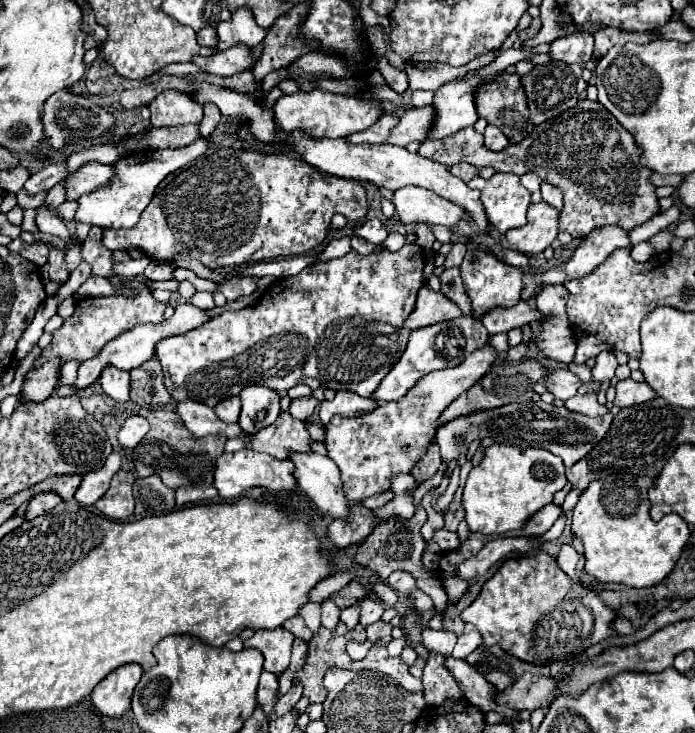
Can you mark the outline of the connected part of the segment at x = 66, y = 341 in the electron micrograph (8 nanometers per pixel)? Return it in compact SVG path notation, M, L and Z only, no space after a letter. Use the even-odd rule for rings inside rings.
M144 255L138 259L128 259L124 263L116 263L112 269L114 275L120 279L118 283L114 283L116 293L102 297L102 299L78 299L74 315L64 319L62 327L54 331L50 345L46 349L42 349L38 359L34 359L34 367L42 367L46 361L52 361L52 359L60 359L60 363L92 359L102 351L102 347L106 343L116 339L120 333L132 329L134 325L138 325L138 323L160 323L164 319L166 305L154 301L150 289L142 281L136 279L138 275L144 275L144 269L148 263L150 263L150 259ZM126 287L136 291L134 297L126 297L122 293Z

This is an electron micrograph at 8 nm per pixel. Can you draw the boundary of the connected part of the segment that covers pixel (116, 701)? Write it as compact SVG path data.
M122 665L104 677L92 691L94 705L108 717L124 717L130 711L132 691L140 681L144 669L140 665Z

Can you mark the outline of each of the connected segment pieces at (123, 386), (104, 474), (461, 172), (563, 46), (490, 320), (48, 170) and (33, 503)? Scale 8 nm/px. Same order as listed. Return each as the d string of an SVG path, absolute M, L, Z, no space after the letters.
M104 367L100 375L100 385L108 397L114 401L128 401L128 389L130 389L130 377L128 371L120 371L118 367Z
M112 453L108 455L108 459L104 461L104 465L96 471L90 471L88 475L84 475L74 499L80 503L80 505L94 505L104 493L106 489L110 487L110 479L112 475L120 469L120 455L118 453Z
M458 163L458 165L452 165L452 167L450 167L450 173L468 183L470 179L474 179L474 177L478 175L478 169L472 167L472 165L468 165L468 163Z
M570 33L566 37L552 41L550 57L554 61L564 61L568 65L578 63L584 67L592 59L592 35L590 33L576 33L576 35Z
M520 301L514 307L494 309L486 313L482 317L482 325L488 329L490 335L494 335L494 333L508 333L514 327L520 327L530 321L541 321L544 318L545 316L538 309L532 309L526 301Z
M58 161L54 165L48 165L48 167L42 167L40 171L36 171L24 185L24 189L30 193L30 195L38 195L42 191L48 191L52 189L60 179L64 179L68 175L68 171L64 171L64 161Z
M42 491L40 495L32 497L30 503L28 503L28 509L26 509L26 519L34 519L46 511L50 511L52 507L56 507L58 503L62 503L62 499L52 493L52 491Z

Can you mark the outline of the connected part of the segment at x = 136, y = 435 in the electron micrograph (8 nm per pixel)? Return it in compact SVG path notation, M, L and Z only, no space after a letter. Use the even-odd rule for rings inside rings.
M134 415L130 419L126 419L126 423L122 425L120 433L118 433L118 441L122 443L122 447L136 447L144 435L148 433L148 421L140 415Z

